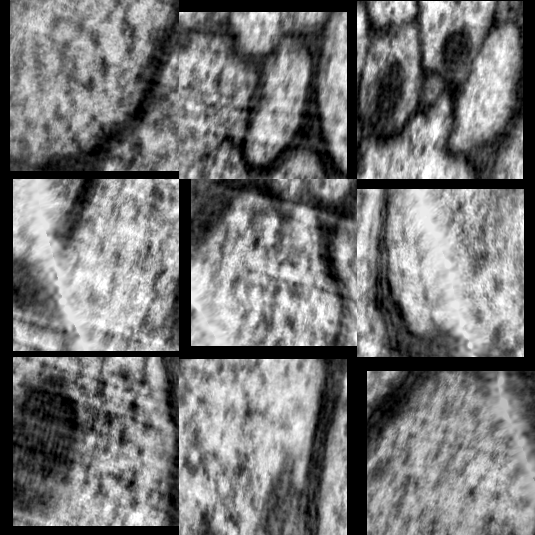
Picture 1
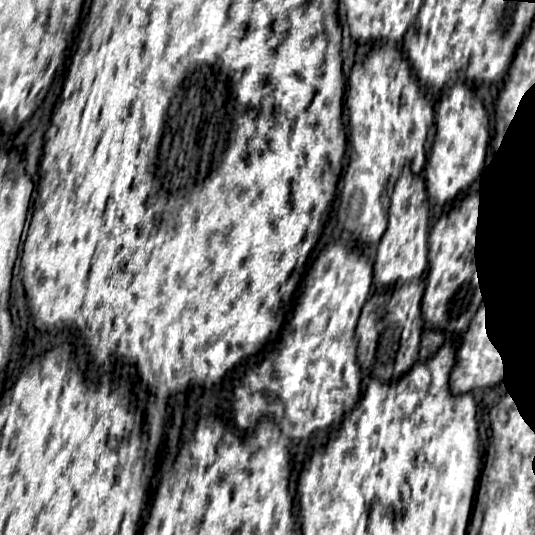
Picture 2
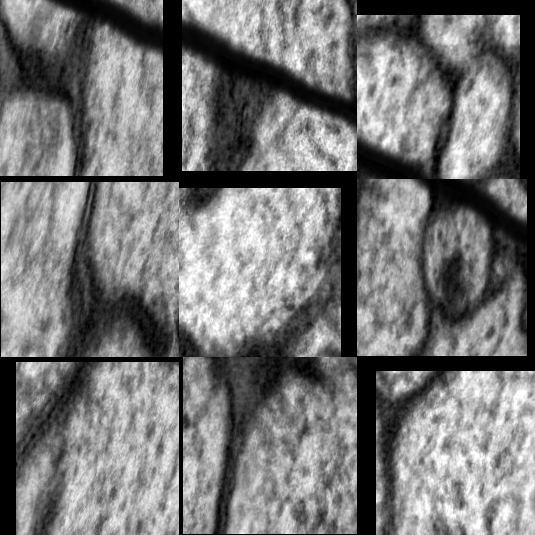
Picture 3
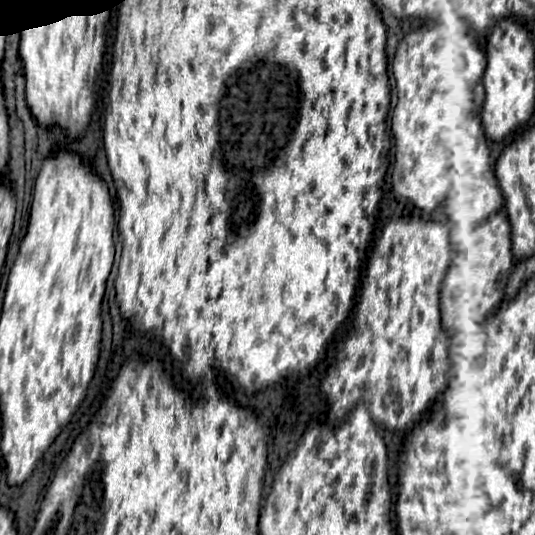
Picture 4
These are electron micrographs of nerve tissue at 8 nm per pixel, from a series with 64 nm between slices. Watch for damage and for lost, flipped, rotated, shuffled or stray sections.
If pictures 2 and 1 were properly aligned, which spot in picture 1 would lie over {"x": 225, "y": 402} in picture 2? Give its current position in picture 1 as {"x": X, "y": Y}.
{"x": 88, "y": 164}

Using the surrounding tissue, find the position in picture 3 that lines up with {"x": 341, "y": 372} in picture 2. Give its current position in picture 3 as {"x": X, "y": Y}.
{"x": 410, "y": 314}

